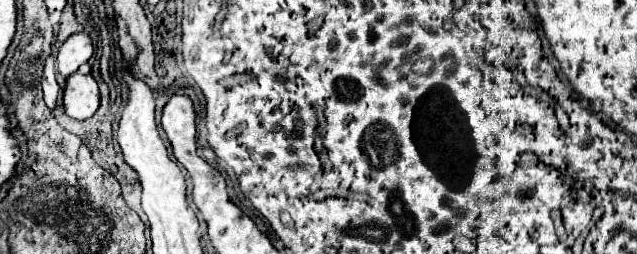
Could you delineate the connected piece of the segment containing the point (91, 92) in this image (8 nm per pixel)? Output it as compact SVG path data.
M79 74L67 78L63 88L63 110L73 120L87 120L99 108L99 90L91 74Z

